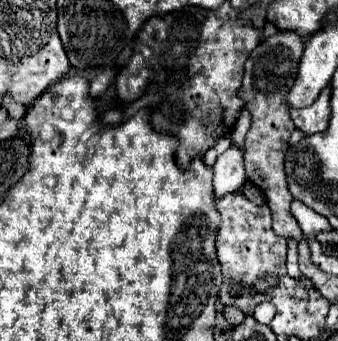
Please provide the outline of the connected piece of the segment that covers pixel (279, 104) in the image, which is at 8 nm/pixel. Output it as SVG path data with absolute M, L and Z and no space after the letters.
M278 30L274 36L262 40L246 60L240 90L246 108L252 112L252 126L244 141L246 178L264 192L268 206L272 210L274 232L282 238L296 238L296 240L300 240L302 232L296 218L290 212L292 196L288 192L288 186L284 184L284 152L288 148L288 140L294 130L294 122L288 114L290 106L286 102L286 94L296 80L302 50L304 50L304 38L292 30Z

